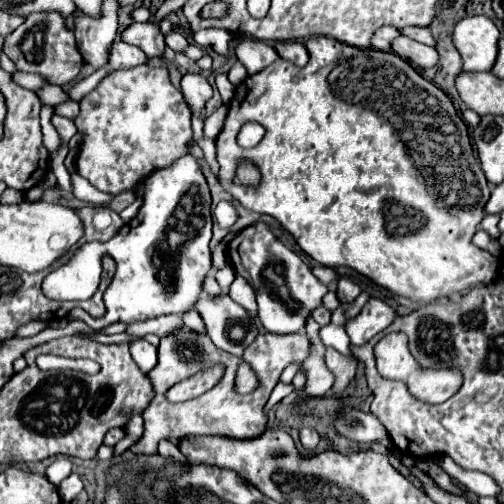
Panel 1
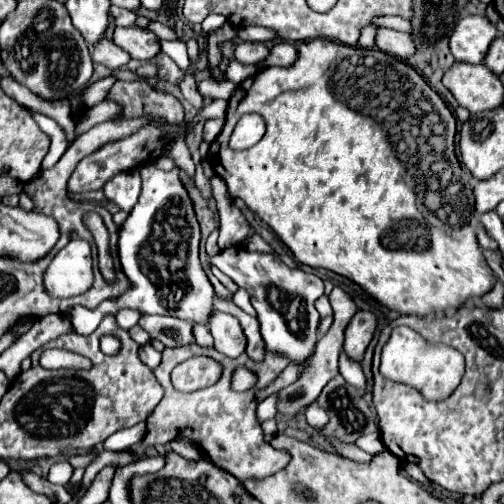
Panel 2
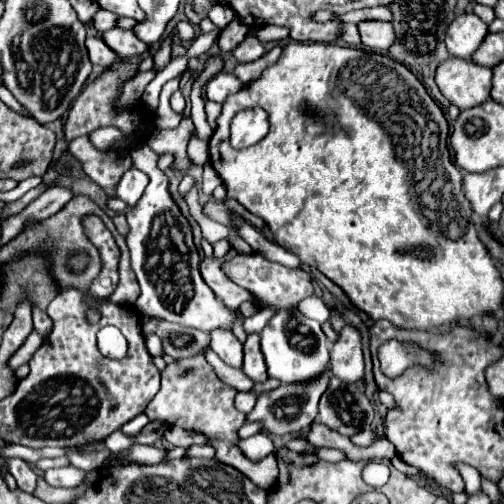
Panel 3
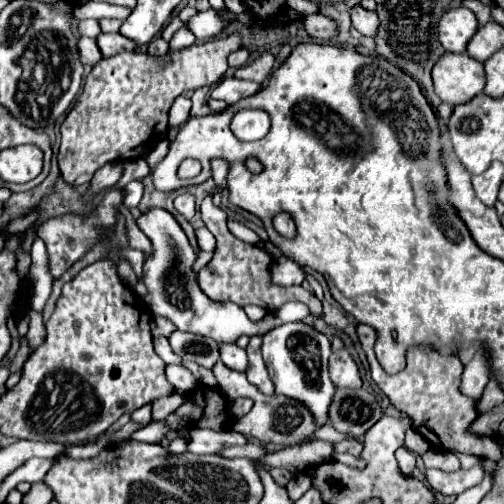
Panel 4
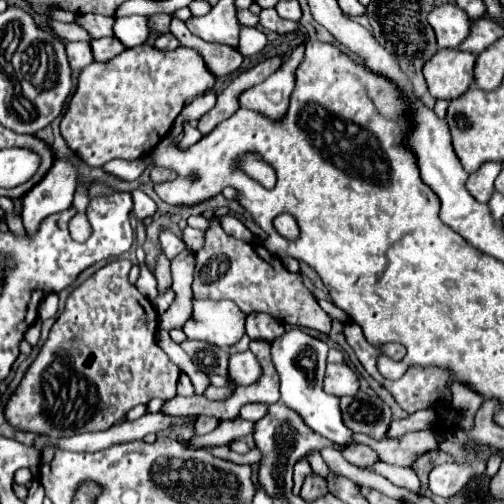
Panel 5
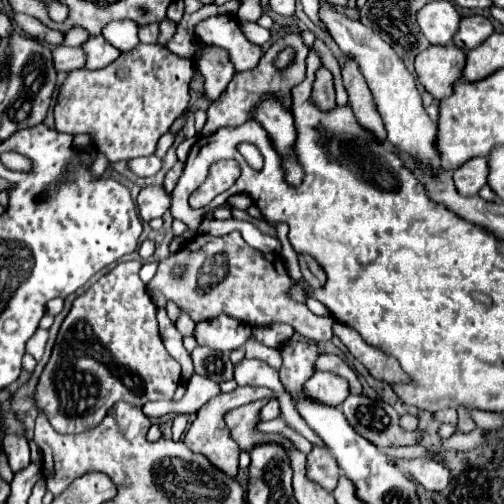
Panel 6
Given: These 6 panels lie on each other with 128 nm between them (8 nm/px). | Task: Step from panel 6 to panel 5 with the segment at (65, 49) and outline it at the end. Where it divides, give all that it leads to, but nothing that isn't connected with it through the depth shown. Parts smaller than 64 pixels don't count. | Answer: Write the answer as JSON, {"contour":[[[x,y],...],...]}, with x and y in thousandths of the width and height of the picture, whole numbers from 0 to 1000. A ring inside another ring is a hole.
{"contour":[[[135,83],[131,107],[135,107],[135,119],[143,127],[143,139],[163,139],[187,123],[179,83]]]}

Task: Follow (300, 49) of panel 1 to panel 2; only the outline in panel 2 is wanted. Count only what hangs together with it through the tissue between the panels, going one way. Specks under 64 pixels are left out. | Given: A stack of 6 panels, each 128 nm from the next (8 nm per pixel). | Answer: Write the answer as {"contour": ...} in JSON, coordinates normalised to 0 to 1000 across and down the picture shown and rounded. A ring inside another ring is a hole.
{"contour":[[[552,83],[536,99],[536,111],[524,123],[524,131],[579,131],[587,119],[587,103],[591,99],[583,83]]]}

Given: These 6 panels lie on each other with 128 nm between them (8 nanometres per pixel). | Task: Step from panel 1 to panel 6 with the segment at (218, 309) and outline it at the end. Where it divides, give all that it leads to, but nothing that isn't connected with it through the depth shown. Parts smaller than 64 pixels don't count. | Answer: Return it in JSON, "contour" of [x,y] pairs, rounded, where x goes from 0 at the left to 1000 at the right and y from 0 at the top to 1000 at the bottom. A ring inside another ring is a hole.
{"contour":[[[484,710],[476,722],[464,726],[464,754],[472,758],[472,766],[528,766],[540,770],[552,786],[563,782],[563,766],[556,762],[552,734],[536,730],[520,714]]]}

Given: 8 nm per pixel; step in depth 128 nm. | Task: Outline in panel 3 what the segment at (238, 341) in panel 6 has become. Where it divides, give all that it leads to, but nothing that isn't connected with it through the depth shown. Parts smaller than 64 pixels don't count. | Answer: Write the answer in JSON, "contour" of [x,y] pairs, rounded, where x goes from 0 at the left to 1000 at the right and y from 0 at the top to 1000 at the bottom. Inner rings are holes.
{"contour":[[[278,286],[270,298],[262,298],[258,310],[266,333],[290,341],[298,353],[282,393],[270,401],[270,409],[254,413],[262,429],[250,425],[258,452],[250,464],[250,484],[258,496],[262,536],[278,563],[278,587],[266,603],[270,615],[286,627],[310,627],[405,659],[437,647],[460,651],[464,619],[425,587],[425,579],[397,548],[397,512],[381,480],[377,444],[333,381],[333,349],[310,329],[310,306],[294,294],[294,286]],[[619,587],[611,595],[599,595],[591,603],[591,611],[595,611],[595,619],[607,619],[607,627],[631,635],[635,643],[655,631],[655,615],[651,615],[651,607],[643,603],[643,595],[635,587]],[[516,611],[504,627],[484,631],[484,655],[488,655],[492,663],[500,663],[500,659],[516,659],[516,655],[524,651],[524,643],[528,643],[536,631],[540,631],[540,615],[536,615],[536,611],[528,611],[528,615]]]}

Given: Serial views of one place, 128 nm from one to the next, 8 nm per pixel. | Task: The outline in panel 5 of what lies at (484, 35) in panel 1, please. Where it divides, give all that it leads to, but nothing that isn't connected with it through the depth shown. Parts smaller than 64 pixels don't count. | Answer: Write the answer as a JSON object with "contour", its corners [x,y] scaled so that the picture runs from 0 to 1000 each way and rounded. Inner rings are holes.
{"contour":[[[905,8],[865,12],[849,28],[849,48],[857,48],[865,63],[869,95],[909,95],[909,87],[929,75],[937,52],[929,28]]]}

